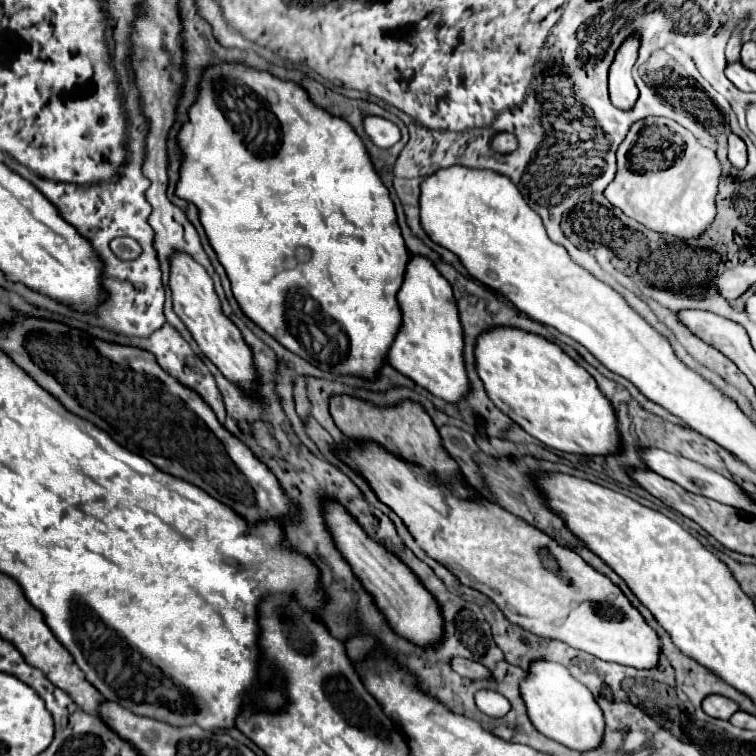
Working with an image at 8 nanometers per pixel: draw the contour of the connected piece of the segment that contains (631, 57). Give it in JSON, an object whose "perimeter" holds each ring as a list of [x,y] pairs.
{"perimeter":[[[638,34],[628,36],[620,44],[616,58],[610,66],[610,98],[614,100],[616,106],[624,110],[630,110],[638,98],[638,88],[632,78],[632,66],[638,58],[638,48],[640,48]]]}

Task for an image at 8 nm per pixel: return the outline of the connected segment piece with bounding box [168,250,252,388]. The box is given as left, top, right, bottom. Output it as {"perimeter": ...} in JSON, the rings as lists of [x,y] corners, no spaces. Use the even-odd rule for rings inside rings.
{"perimeter":[[[172,252],[170,258],[170,290],[176,316],[186,324],[192,338],[198,342],[200,350],[228,376],[228,380],[236,380],[236,384],[244,384],[244,388],[252,388],[252,352],[248,352],[248,344],[240,336],[236,324],[222,314],[220,300],[214,292],[212,278],[200,264],[192,260],[186,252]]]}

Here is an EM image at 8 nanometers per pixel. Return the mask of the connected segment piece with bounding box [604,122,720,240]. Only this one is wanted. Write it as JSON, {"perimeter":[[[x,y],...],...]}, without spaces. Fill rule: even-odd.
{"perimeter":[[[634,122],[628,136],[616,150],[616,176],[606,186],[604,196],[626,216],[638,220],[654,232],[672,234],[680,240],[700,236],[716,216],[714,198],[718,192],[720,162],[714,158],[714,152],[712,156],[706,152],[700,156],[700,166],[678,166],[680,150],[670,150],[670,146],[664,146],[660,156],[654,160],[654,148],[648,148],[648,142],[642,142],[640,136],[648,136],[648,128]],[[646,148],[652,154],[650,160]]]}

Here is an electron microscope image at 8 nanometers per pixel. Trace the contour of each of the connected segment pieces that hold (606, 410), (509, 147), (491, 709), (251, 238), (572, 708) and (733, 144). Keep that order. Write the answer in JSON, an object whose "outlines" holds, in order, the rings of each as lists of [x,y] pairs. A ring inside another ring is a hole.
{"outlines":[[[[492,326],[476,338],[474,352],[476,372],[484,382],[488,398],[530,436],[550,448],[570,454],[606,456],[616,452],[620,436],[616,436],[616,418],[612,416],[612,406],[608,404],[608,400],[604,400],[604,396],[600,396],[592,376],[580,364],[576,364],[558,344],[514,326]]],[[[496,132],[492,136],[492,142],[490,142],[490,148],[496,150],[496,152],[514,152],[516,150],[516,136],[514,134],[508,134],[508,132]]],[[[478,690],[474,698],[476,698],[478,710],[482,710],[484,714],[494,716],[494,718],[504,716],[510,708],[510,702],[500,692],[494,692],[494,690]]],[[[232,62],[210,64],[208,68],[202,70],[202,78],[198,84],[198,96],[196,96],[196,102],[188,110],[188,118],[190,122],[182,124],[176,136],[176,142],[182,152],[176,196],[186,202],[196,204],[196,208],[200,210],[200,222],[208,234],[210,246],[214,248],[218,256],[218,262],[224,266],[232,282],[232,292],[242,312],[254,324],[258,324],[262,330],[274,336],[282,346],[302,356],[306,362],[320,366],[320,370],[332,372],[332,374],[358,374],[364,378],[372,378],[374,372],[378,372],[380,366],[386,362],[388,344],[392,344],[396,336],[396,328],[400,328],[400,310],[396,302],[396,292],[400,290],[400,284],[404,280],[404,270],[406,270],[410,252],[402,240],[402,234],[396,222],[394,204],[388,196],[386,186],[382,184],[380,176],[376,174],[370,162],[364,140],[356,134],[356,130],[344,118],[332,116],[324,108],[316,106],[310,100],[310,94],[300,84],[286,82],[286,80],[272,76],[270,72],[254,70],[244,64],[232,64]],[[300,248],[308,250],[308,258],[298,256]]],[[[532,660],[528,674],[520,680],[520,696],[524,698],[528,718],[544,736],[578,752],[592,750],[600,744],[604,734],[602,710],[592,692],[578,682],[562,664],[548,660]]],[[[730,134],[728,138],[728,160],[736,166],[736,168],[744,168],[746,166],[746,144],[742,138],[738,138],[736,134]]]]}

